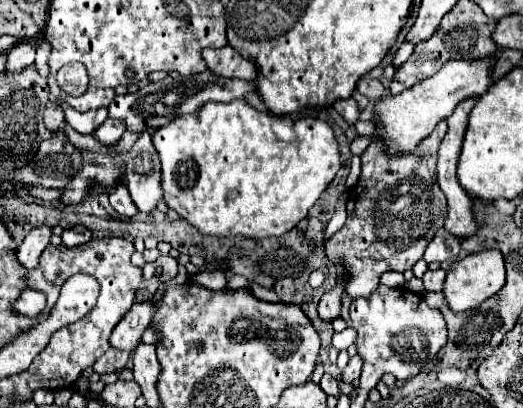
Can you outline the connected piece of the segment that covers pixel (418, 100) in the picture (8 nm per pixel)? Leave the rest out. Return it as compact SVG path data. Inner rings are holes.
M495 57L489 59L449 59L433 77L409 87L399 95L385 97L375 107L375 119L381 117L383 139L389 145L389 153L407 153L417 147L417 143L427 137L435 125L447 119L455 107L471 97L481 97L489 85L491 69L495 65Z

